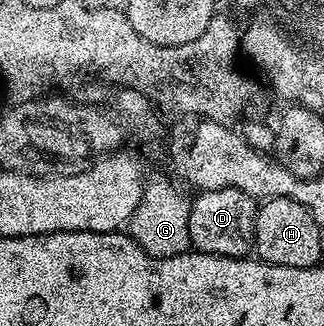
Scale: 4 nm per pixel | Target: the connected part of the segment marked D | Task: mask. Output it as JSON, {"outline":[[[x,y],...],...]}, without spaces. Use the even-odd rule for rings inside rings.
{"outline":[[[225,187],[215,191],[204,191],[195,194],[190,203],[190,216],[188,217],[188,233],[193,250],[203,251],[205,255],[226,255],[230,259],[240,259],[249,256],[255,250],[254,230],[259,204],[248,193],[240,189]]]}

